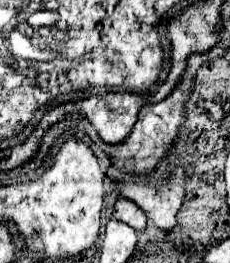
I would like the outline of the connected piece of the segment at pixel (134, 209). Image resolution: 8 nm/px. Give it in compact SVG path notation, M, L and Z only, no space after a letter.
M119 198L115 202L115 208L113 208L113 216L121 222L127 222L129 226L133 226L135 230L143 230L145 224L147 224L147 214L131 200L127 198Z

